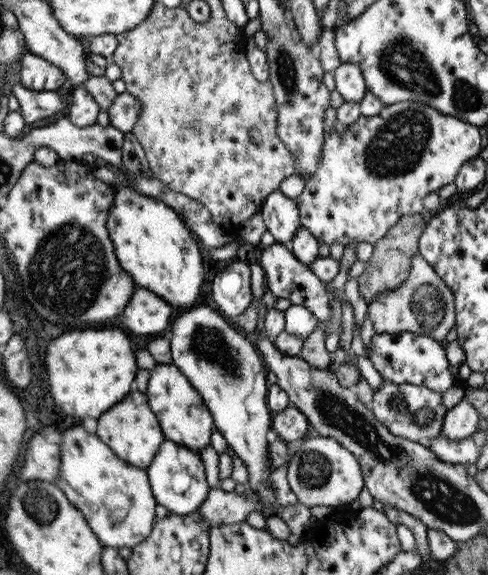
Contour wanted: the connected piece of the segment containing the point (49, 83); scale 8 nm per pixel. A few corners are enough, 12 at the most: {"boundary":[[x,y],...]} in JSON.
{"boundary":[[25,52],[18,63],[25,89],[56,92],[65,82],[58,67]]}

